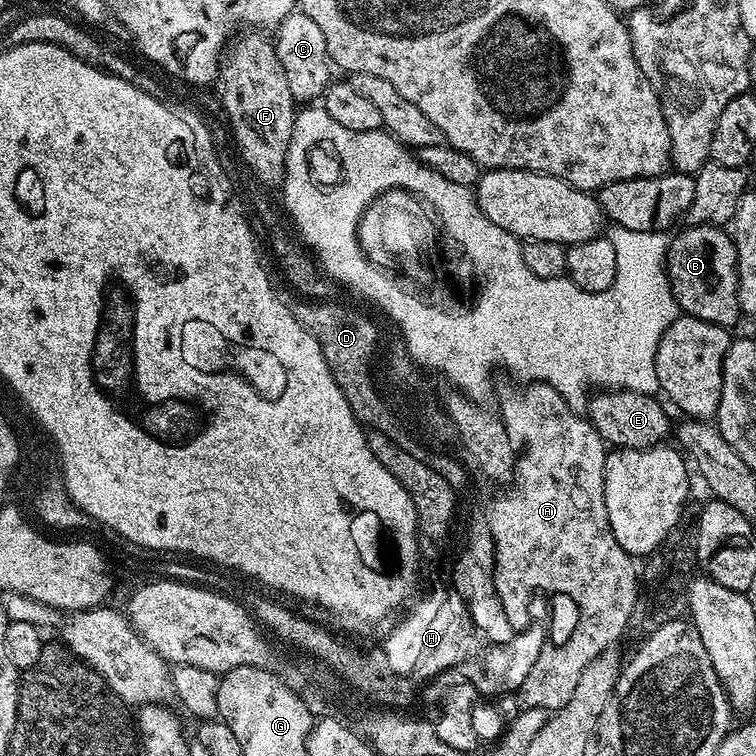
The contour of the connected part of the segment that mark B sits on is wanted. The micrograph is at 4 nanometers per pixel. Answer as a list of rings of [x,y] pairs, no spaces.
[[[694,224],[671,237],[668,245],[668,281],[681,313],[732,330],[742,320],[738,302],[740,279],[736,273],[736,244],[723,227]]]

